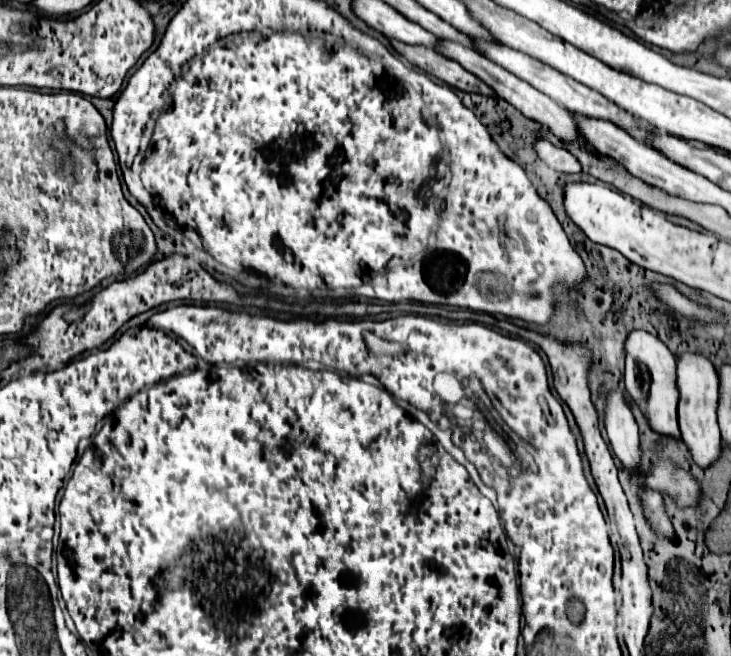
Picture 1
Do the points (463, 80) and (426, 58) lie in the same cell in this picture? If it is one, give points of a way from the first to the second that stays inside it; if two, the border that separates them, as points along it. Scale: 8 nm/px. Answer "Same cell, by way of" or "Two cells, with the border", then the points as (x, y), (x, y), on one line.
Same cell, by way of (464, 79)

